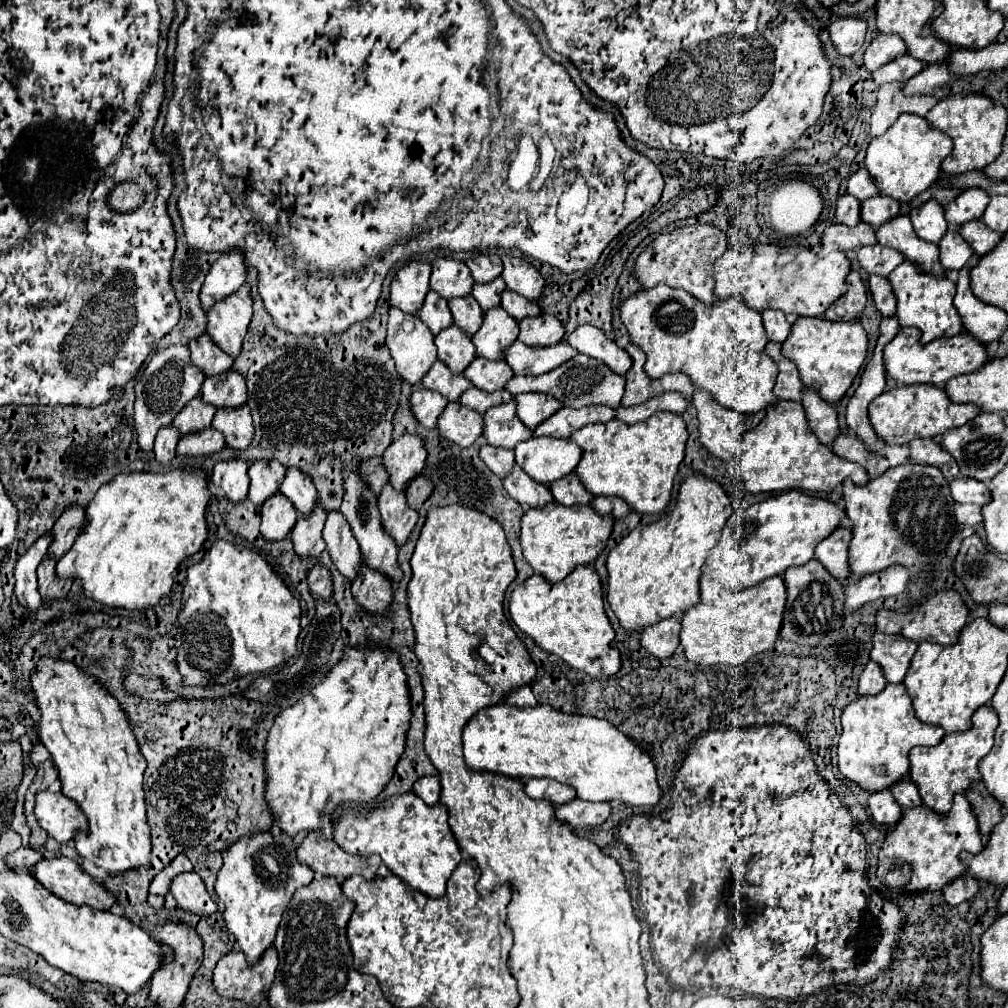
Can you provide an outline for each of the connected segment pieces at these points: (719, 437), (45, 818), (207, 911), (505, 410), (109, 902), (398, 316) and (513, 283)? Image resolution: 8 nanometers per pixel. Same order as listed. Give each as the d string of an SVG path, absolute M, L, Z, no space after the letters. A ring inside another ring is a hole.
M695 390L693 406L697 408L701 444L721 460L737 458L739 442L745 436L745 432L757 426L765 416L763 410L749 414L749 426L747 426L747 418L743 414L719 406L703 390Z
M39 790L35 800L35 816L39 826L57 842L67 842L77 830L87 830L79 806L75 800L63 796L63 792Z
M195 872L175 876L171 882L171 894L175 896L179 908L197 916L211 916L217 912L217 904L213 902L203 880Z
M511 400L511 404L501 404L499 408L489 408L483 416L483 422L485 422L483 438L491 446L513 450L519 442L529 440L533 436L533 432L517 418L513 400Z
M43 858L31 868L31 874L51 894L71 904L87 904L97 910L109 910L115 904L115 896L95 884L91 876L81 872L77 862L69 858Z
M389 308L387 346L391 350L391 358L395 360L399 376L405 382L409 382L411 386L419 386L423 376L437 362L437 352L435 352L435 342L433 342L431 330L419 320L419 316L407 316L405 312L399 312L397 308Z
M505 254L501 260L503 260L503 276L501 278L505 280L507 288L513 292L519 292L527 300L537 302L543 296L543 288L545 288L545 280L537 272L537 268L531 266L527 260L515 258L509 254Z

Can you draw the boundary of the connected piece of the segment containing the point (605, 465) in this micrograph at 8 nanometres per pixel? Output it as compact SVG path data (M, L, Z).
M657 412L643 424L623 424L619 420L611 420L605 424L589 424L575 432L571 440L583 450L581 462L577 464L575 472L581 480L581 484L593 494L593 496L619 496L623 498L637 514L653 514L659 516L667 510L671 502L671 490L673 490L673 478L677 474L679 464L685 456L685 442L687 442L687 426L679 414L671 412Z

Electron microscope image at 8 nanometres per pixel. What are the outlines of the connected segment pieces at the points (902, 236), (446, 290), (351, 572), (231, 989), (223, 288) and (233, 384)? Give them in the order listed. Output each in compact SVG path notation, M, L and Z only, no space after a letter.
M897 216L895 220L891 220L891 224L877 228L877 240L881 246L889 246L901 252L907 260L923 268L927 274L935 278L947 276L943 266L939 264L937 244L927 244L925 240L919 240L919 236L915 236L909 216Z
M437 258L433 262L431 290L435 290L441 298L451 300L451 298L469 296L473 284L475 280L463 262L451 258Z
M329 512L323 538L327 544L327 552L331 554L331 560L335 568L353 582L359 576L359 568L363 564L359 544L341 512Z
M269 948L263 954L263 960L259 960L259 964L255 966L249 966L245 962L243 952L231 950L217 962L213 970L213 986L223 998L259 1006L269 994L269 988L275 980L277 964L279 960L275 948Z
M239 252L223 254L209 270L201 288L201 308L207 314L217 302L235 294L245 282L245 262Z
M229 370L219 376L211 376L201 386L203 402L221 408L239 408L247 402L247 388L243 384L243 376Z

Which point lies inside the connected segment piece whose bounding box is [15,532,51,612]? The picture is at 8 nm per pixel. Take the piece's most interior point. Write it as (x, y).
(25, 580)

